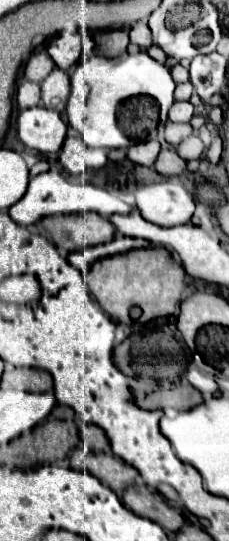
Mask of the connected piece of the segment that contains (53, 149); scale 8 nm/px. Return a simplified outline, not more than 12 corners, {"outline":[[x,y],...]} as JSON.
{"outline":[[24,109],[20,141],[38,153],[58,153],[66,137],[62,115]]}

